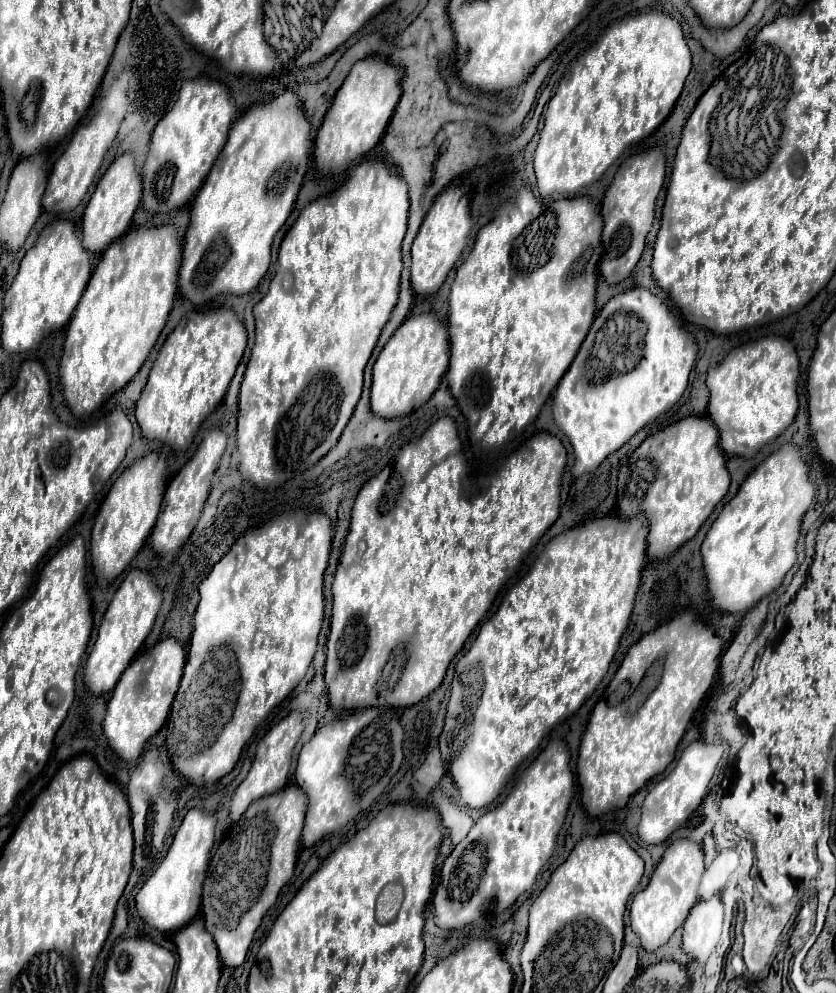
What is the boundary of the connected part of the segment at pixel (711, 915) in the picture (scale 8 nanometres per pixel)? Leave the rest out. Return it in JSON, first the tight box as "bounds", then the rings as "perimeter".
{"bounds":[682,895,724,963],"perimeter":[[[720,895],[698,901],[682,925],[682,951],[698,963],[706,963],[720,939],[722,919],[724,905]]]}

